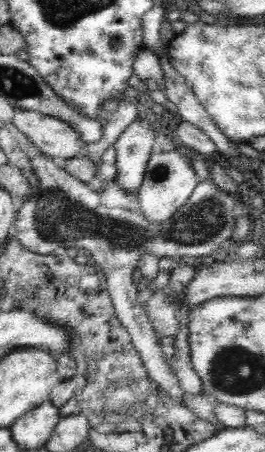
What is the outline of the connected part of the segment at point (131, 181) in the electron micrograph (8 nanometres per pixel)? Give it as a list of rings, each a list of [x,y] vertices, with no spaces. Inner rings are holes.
[[[141,112],[112,144],[117,152],[119,185],[126,192],[137,192],[150,158],[152,144],[154,144],[154,129],[150,121],[143,118]]]

